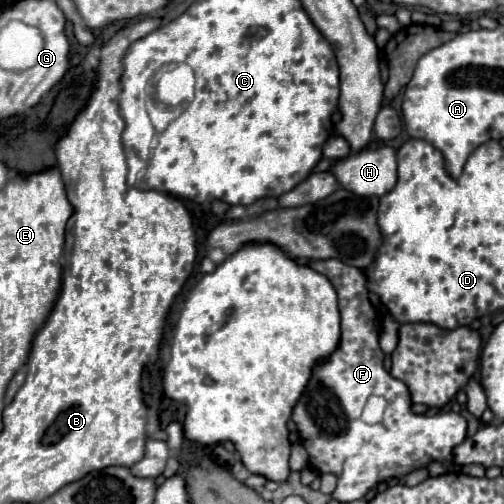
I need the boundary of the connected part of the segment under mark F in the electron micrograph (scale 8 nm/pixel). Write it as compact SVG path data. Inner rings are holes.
M336 259L310 261L310 267L326 275L334 285L342 317L342 339L336 351L338 359L332 355L314 369L314 375L292 415L298 425L302 445L308 451L310 467L318 473L336 475L338 487L332 497L340 503L350 503L364 499L380 481L404 477L432 461L450 463L454 459L454 447L466 439L468 423L454 411L433 416L412 413L408 387L384 368L385 355L379 345L382 319L368 299L364 273ZM370 395L380 395L388 403L394 403L394 417L384 417L378 425L364 423L360 415Z

